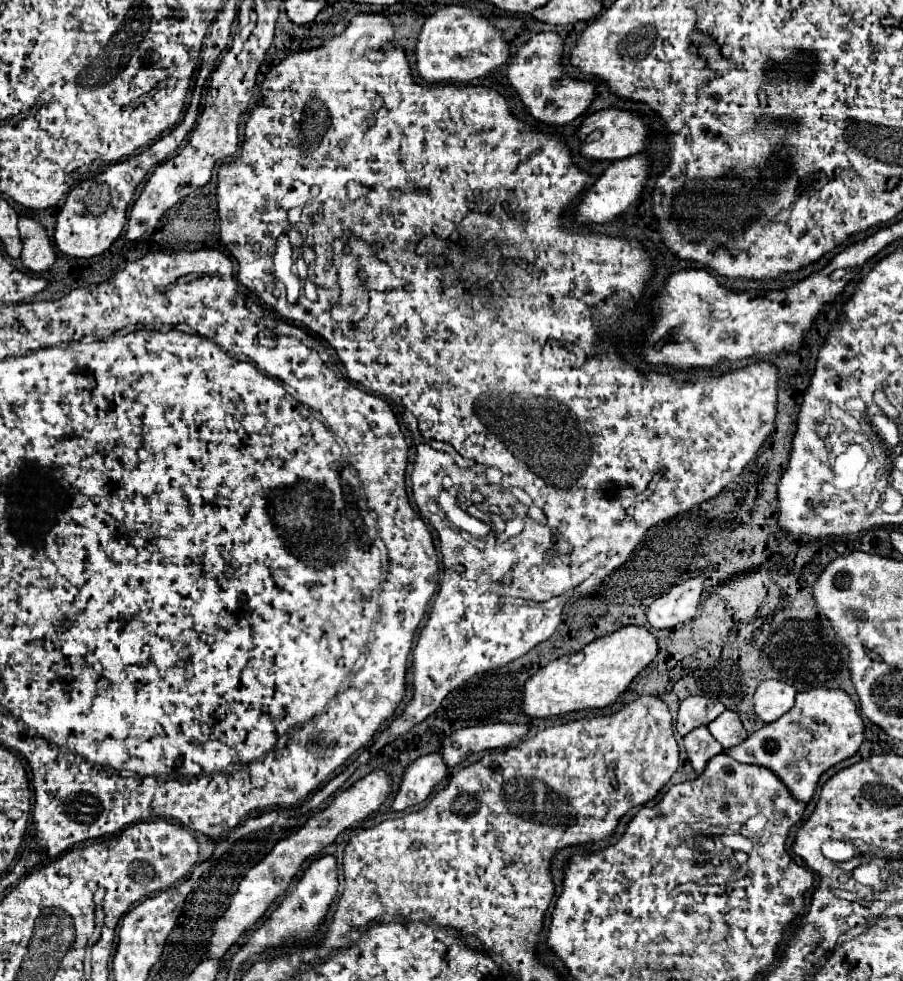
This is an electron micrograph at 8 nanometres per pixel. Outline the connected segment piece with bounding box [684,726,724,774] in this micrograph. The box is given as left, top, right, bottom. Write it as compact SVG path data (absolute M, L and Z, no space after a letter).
M700 726L700 728L692 730L688 736L684 736L684 748L686 748L688 760L696 774L704 772L710 758L724 752L722 744L714 740L714 736L708 732L706 726Z

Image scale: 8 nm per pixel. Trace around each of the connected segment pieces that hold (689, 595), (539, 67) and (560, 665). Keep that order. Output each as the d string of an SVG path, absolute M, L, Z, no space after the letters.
M704 576L690 578L674 586L668 594L654 600L646 612L646 618L654 630L674 628L676 624L688 622L696 614L696 606L702 594Z
M542 32L522 44L506 66L506 78L518 92L528 114L546 126L566 126L578 118L594 98L594 84L572 80L562 72L562 38L554 32Z
M624 626L582 648L584 660L578 666L568 664L568 656L552 660L530 676L524 684L520 708L528 718L550 718L584 708L604 708L612 704L658 654L656 638L642 626Z

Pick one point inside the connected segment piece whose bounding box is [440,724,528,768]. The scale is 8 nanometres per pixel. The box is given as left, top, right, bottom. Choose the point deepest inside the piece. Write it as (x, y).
(460, 744)

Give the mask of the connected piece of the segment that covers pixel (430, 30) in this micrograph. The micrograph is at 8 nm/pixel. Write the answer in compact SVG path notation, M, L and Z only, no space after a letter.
M446 6L430 16L416 44L416 72L428 84L468 84L508 62L510 44L486 18L466 6Z

